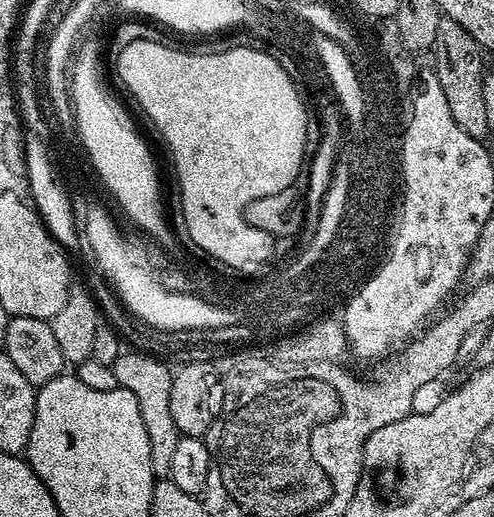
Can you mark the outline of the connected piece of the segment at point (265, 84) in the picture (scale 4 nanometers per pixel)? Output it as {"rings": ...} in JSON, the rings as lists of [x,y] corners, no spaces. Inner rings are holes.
{"rings":[[[156,38],[131,40],[115,55],[115,66],[125,88],[143,105],[167,141],[177,170],[179,215],[181,211],[185,218],[187,238],[199,245],[202,256],[210,255],[237,271],[249,271],[267,262],[275,239],[251,227],[243,213],[249,202],[291,186],[299,173],[307,137],[307,107],[301,104],[298,84],[266,52],[237,47],[223,53],[192,55],[180,46],[167,48]]]}

